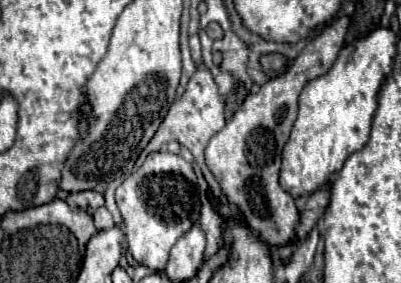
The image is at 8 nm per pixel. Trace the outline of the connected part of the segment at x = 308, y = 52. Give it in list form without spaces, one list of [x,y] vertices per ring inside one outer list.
[[[349,16],[331,20],[307,46],[291,60],[287,70],[267,80],[257,94],[249,94],[233,118],[219,130],[205,148],[205,162],[217,182],[221,184],[229,202],[237,208],[243,220],[259,232],[259,236],[271,246],[287,246],[295,240],[299,226],[299,210],[295,198],[287,194],[279,184],[281,152],[289,140],[297,118],[297,96],[305,82],[323,76],[335,62],[349,28]]]

